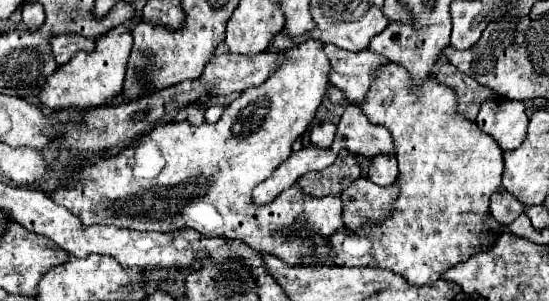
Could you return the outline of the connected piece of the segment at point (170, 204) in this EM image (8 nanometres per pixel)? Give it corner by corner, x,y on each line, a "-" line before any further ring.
308,39
282,55
288,55
290,61
280,65
266,83
234,99
216,125
196,127
186,121
156,125
140,137
132,151
124,149
96,163
70,165
70,169
80,171
80,179
66,179
50,193
52,199
76,213
84,227
114,225
160,233
192,227
206,237
238,239
260,253
280,257
288,265
320,263
308,257
312,243
308,243
310,237
304,229
290,235
284,229
306,221
322,237
344,229
338,195
310,197
293,185
268,205
252,205
252,189
258,179
266,179
278,163
292,155
292,143
308,129
328,89
330,67
320,41

